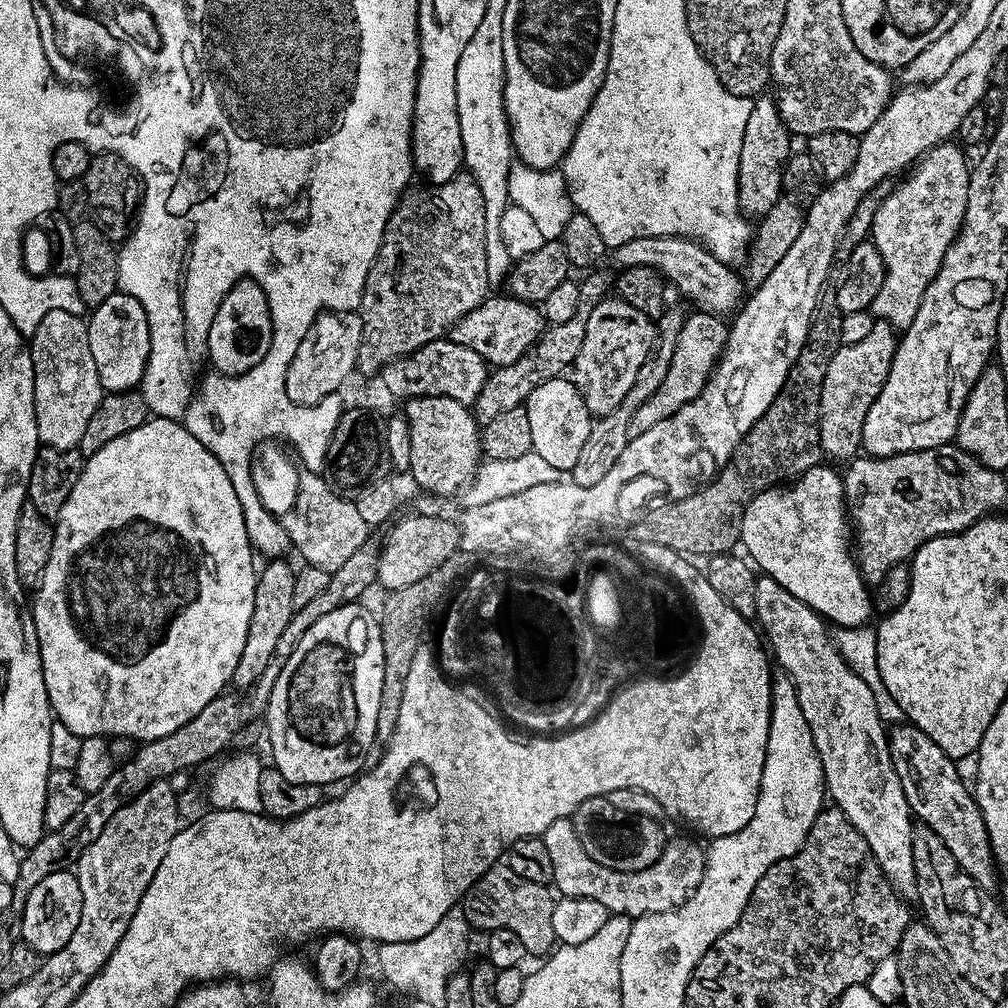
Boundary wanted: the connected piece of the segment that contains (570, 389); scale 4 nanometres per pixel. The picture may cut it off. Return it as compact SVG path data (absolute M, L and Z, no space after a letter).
M568 378L544 381L530 393L523 407L526 418L530 418L532 451L538 453L545 462L550 462L550 466L557 468L561 474L571 473L594 423L594 417L576 385Z

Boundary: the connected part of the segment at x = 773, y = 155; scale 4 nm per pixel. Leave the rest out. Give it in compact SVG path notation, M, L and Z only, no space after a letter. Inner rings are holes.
M764 94L753 103L746 134L742 134L742 154L738 154L738 202L749 218L763 218L782 198L782 174L794 151L794 137L788 131L771 95ZM756 216L756 217L755 217Z

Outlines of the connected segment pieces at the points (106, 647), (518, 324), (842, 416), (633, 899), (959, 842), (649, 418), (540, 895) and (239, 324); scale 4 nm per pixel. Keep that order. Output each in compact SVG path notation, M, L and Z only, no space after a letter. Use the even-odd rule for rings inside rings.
M149 418L142 426L138 426L138 430L130 430L130 434L122 434L122 438L114 438L114 442L106 442L106 446L102 446L102 450L98 450L93 456L85 459L78 482L74 482L74 490L70 490L70 498L66 498L66 506L62 506L62 510L56 515L52 533L54 534L54 546L50 546L50 562L46 562L46 570L42 570L40 583L34 589L36 597L31 597L30 607L32 621L38 634L48 706L52 709L55 719L63 722L70 731L78 734L81 738L85 736L105 738L125 736L126 739L138 740L137 742L164 738L174 733L174 730L178 730L180 726L186 726L208 702L219 696L232 684L234 666L238 666L238 658L242 655L242 646L246 646L246 630L250 630L250 613L254 610L254 586L258 575L257 565L252 565L254 549L246 534L244 511L238 502L238 494L234 494L234 486L230 483L230 474L226 474L226 470L222 470L222 462L218 462L218 458L214 458L214 454L210 454L210 450L206 450L206 446L202 446L202 442L198 442L198 438L194 438L194 434L190 434L190 430L186 430L179 419Z
M511 294L503 295L485 296L482 303L470 310L470 314L463 316L450 333L451 340L462 346L470 346L474 354L478 354L492 366L515 363L522 354L535 346L536 340L546 329L544 313L537 305L530 304L527 300L518 300Z
M876 320L853 344L841 343L840 349L826 366L826 378L820 395L820 451L832 460L848 462L861 451L862 426L874 398L890 374L890 362L896 353L897 329L885 320ZM857 451L857 452L856 452ZM856 452L856 453L855 453Z
M571 819L550 822L544 831L543 840L550 854L553 867L551 883L554 888L556 886L555 891L560 896L594 898L594 902L602 902L602 906L606 906L608 913L614 916L635 918L673 912L692 897L698 882L702 882L705 849L699 848L692 840L669 839L654 866L633 872L610 870L610 866L602 866L602 862L594 862L594 858L582 850L582 842L578 842L578 834Z
M907 722L898 723L888 732L888 749L894 762L894 770L902 782L908 809L919 823L930 826L938 838L954 854L958 866L979 888L992 890L997 876L996 859L992 853L992 839L986 834L986 822L982 818L976 797L964 789L957 761L950 759L922 730Z
M701 310L685 315L682 334L678 334L678 346L674 346L674 358L670 362L670 371L666 373L662 386L642 406L636 408L634 418L630 422L629 437L646 434L650 426L658 426L662 418L670 418L686 402L698 398L698 394L708 384L717 360L724 352L724 343L728 340L729 325L721 317Z
M497 862L490 870L486 870L486 874L482 874L482 878L478 878L478 882L474 882L474 886L464 895L462 914L473 929L511 930L513 934L518 934L518 938L522 938L522 946L526 946L529 954L544 958L558 944L554 934L555 905L556 900L549 885L528 882L521 875L514 874L514 870L506 862Z
M251 278L235 281L226 298L222 298L210 326L207 359L211 367L227 376L246 374L258 366L262 358L266 358L266 350L270 350L271 341L272 309L263 283Z

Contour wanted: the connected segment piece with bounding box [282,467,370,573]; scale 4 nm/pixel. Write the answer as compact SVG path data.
M301 467L296 501L282 520L288 540L296 547L301 561L331 573L347 562L354 550L370 537L370 525L362 522L355 503L339 495L343 496L321 473Z

